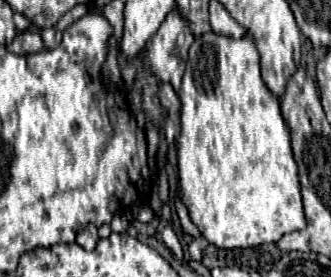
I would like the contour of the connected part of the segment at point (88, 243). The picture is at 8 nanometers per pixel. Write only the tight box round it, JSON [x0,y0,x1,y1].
[77,224,99,250]

